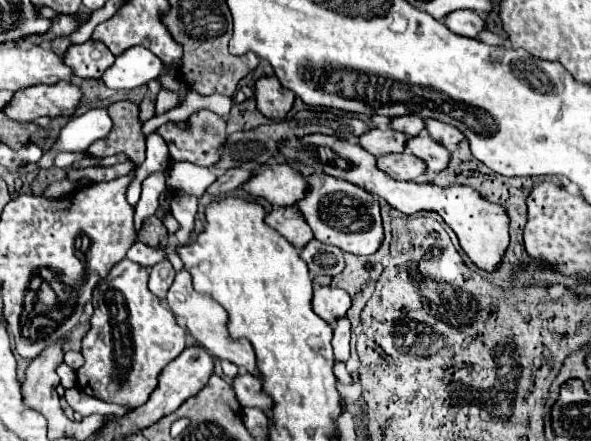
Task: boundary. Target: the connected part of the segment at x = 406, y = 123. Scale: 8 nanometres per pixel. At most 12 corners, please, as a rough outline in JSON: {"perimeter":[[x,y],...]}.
{"perimeter":[[415,114],[391,118],[391,128],[419,136],[425,122]]}

